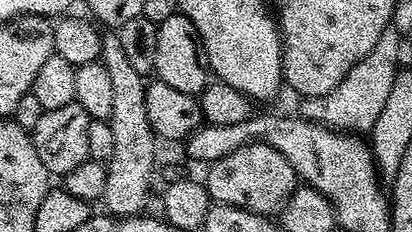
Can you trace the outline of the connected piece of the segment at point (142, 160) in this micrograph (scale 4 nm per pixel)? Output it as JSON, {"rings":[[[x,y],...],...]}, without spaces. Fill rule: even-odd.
{"rings":[[[115,34],[103,37],[104,49],[100,51],[100,63],[106,66],[112,84],[112,109],[107,120],[114,134],[114,154],[106,161],[106,190],[102,197],[107,211],[113,216],[138,216],[148,204],[148,187],[154,184],[154,169],[157,167],[156,144],[158,138],[146,115],[146,80],[134,70],[122,50]]]}

